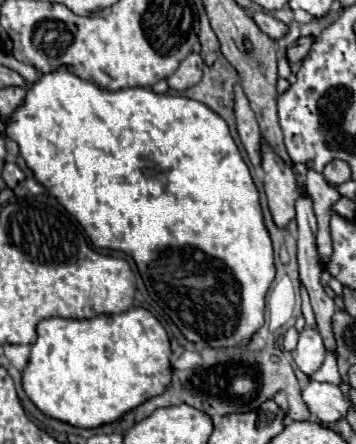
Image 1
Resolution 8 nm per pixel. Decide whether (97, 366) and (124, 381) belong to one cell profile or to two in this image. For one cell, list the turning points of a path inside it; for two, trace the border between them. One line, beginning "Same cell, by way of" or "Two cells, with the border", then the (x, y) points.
Same cell, by way of (111, 373)

